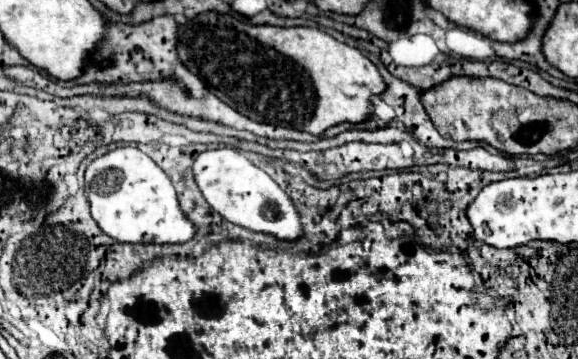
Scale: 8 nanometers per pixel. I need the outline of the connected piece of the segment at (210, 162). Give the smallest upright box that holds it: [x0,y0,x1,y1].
[193,148,303,242]

